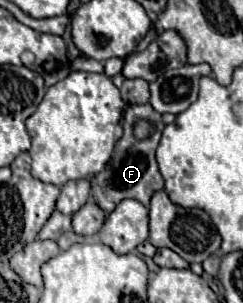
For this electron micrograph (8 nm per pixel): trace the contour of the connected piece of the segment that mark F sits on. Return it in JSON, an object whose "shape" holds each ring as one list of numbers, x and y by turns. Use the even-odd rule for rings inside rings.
{"shape":[[132,105,134,109,128,109,126,111,126,117,124,117,124,135,122,139,116,143,114,147,114,153,108,161,108,165,92,179,92,197,96,201,98,207,102,207,104,211,112,211,120,201,124,199,136,199,140,201,144,207,150,205,150,199,156,191,162,191,164,189,164,179,158,171,158,165,156,165,156,159,154,159,154,151,158,147,158,141,160,141,160,131,164,129,164,123,162,123,162,115,158,115,152,107,148,105],[138,117,144,117,144,119,150,119,154,125,156,125,156,133,146,139,146,141,136,141,134,135,132,135,132,123,134,119]]}

